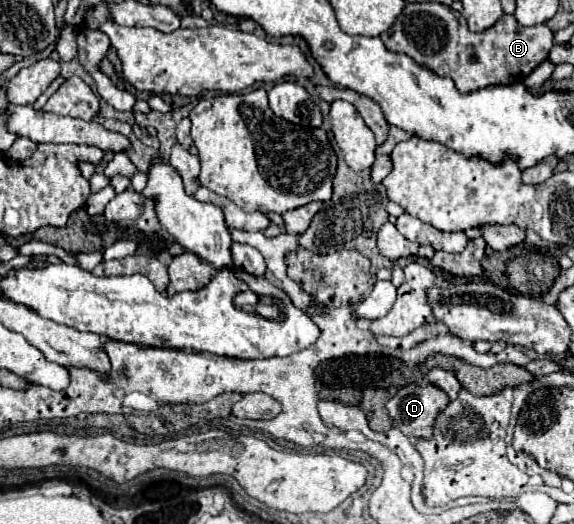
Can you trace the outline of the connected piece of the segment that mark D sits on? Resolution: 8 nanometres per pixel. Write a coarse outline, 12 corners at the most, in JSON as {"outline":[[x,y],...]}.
{"outline":[[410,383],[386,403],[406,437],[430,437],[448,405],[436,385]]}

